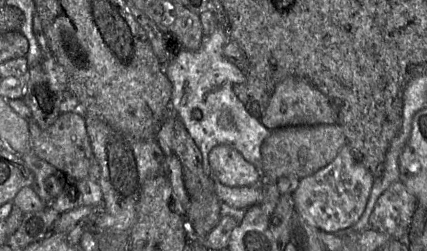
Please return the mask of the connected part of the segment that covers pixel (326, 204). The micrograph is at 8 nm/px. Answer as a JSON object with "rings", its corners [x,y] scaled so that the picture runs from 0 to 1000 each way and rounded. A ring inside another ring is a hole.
{"rings":[[[810,574],[775,649],[703,713],[698,749],[684,773],[691,845],[724,896],[768,928],[820,908],[850,853],[876,717]]]}

